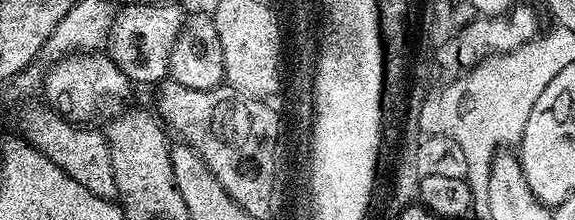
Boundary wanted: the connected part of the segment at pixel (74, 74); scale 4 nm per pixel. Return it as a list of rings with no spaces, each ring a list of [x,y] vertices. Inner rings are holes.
[[[101,53],[70,55],[54,60],[45,73],[45,97],[48,108],[55,110],[74,123],[89,123],[101,109],[101,101],[125,97],[131,88],[127,75],[112,59]]]

